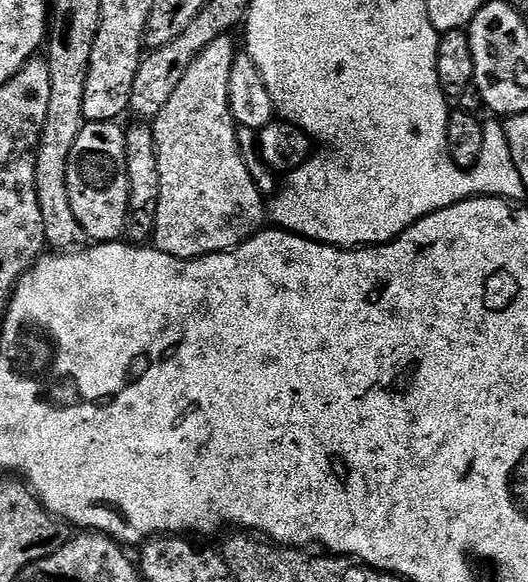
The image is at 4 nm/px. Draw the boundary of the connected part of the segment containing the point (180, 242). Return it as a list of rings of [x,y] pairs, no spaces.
[[[229,33],[220,35],[219,38],[215,41],[211,41],[211,43],[195,57],[195,61],[191,61],[191,69],[187,69],[187,73],[183,73],[183,81],[179,81],[179,86],[175,89],[175,93],[171,93],[171,101],[167,101],[167,105],[163,105],[163,109],[151,123],[153,136],[155,137],[157,160],[159,161],[159,201],[157,202],[157,212],[155,213],[152,242],[155,244],[157,250],[167,253],[171,257],[179,257],[180,259],[201,259],[204,255],[233,251],[236,247],[246,243],[251,236],[256,235],[258,231],[262,230],[264,223],[261,222],[267,219],[266,200],[263,198],[261,190],[255,185],[251,173],[247,173],[247,165],[243,165],[243,157],[241,156],[239,141],[237,140],[238,126],[234,123],[231,113],[229,112],[227,85],[231,79],[233,58],[239,53],[238,48],[233,48],[233,37],[234,36]]]

